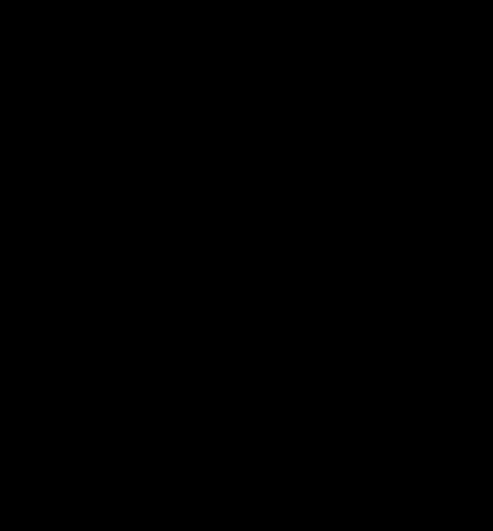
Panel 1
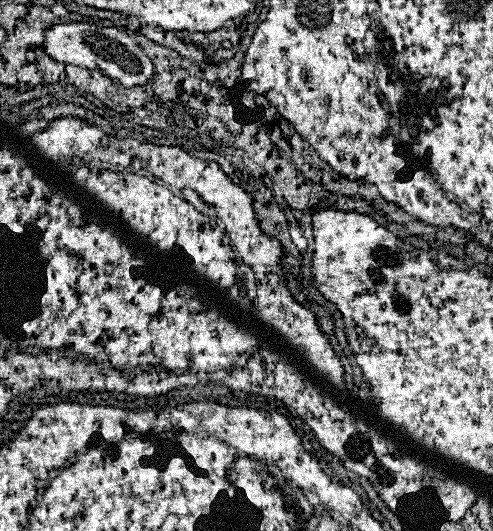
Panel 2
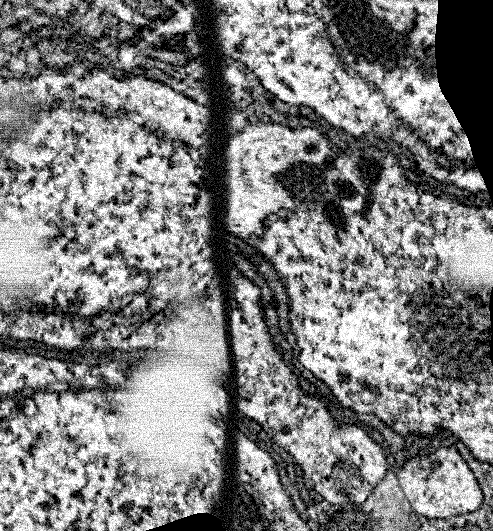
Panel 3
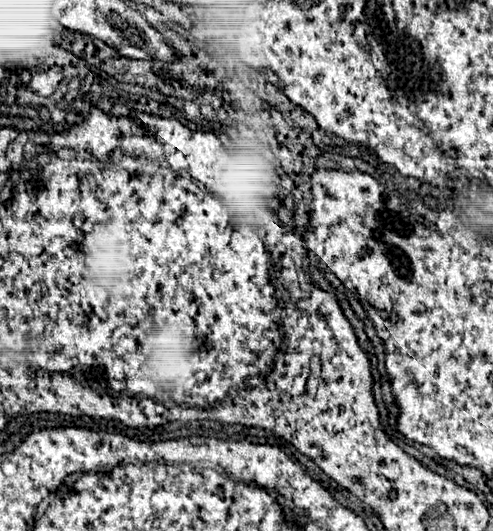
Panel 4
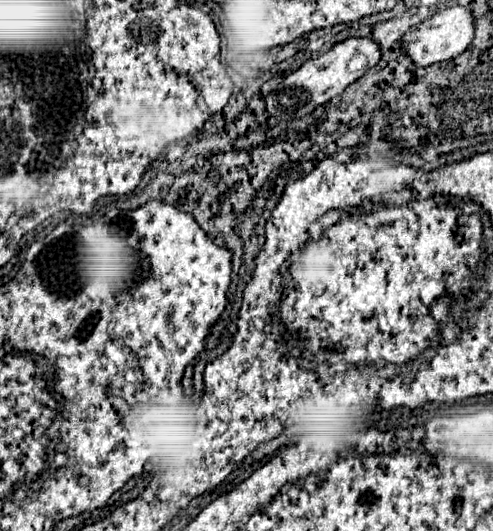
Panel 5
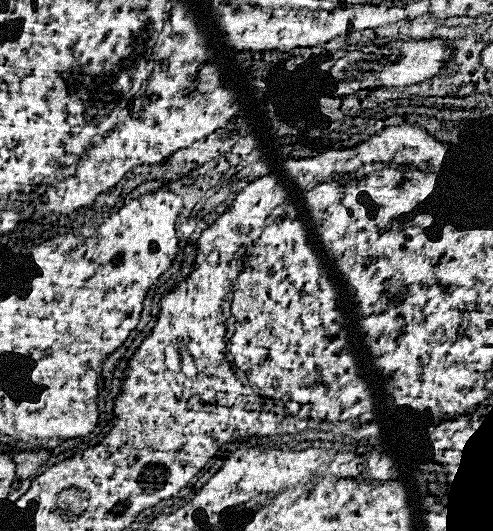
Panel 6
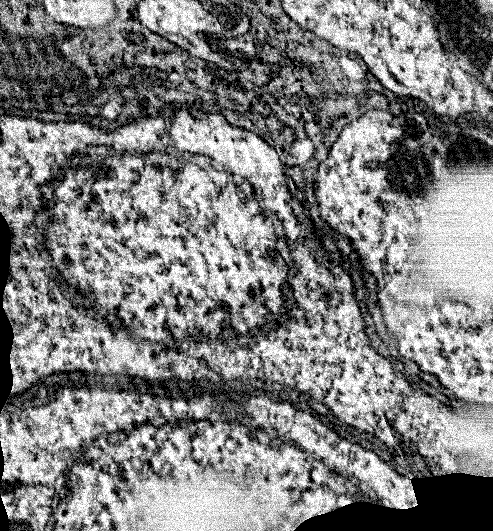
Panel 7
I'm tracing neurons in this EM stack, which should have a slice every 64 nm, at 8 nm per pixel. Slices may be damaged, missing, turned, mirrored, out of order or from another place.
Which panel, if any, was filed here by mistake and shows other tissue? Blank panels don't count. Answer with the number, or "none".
none

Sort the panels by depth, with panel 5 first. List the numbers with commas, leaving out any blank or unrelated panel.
5, 7, 3, 4, 2, 6

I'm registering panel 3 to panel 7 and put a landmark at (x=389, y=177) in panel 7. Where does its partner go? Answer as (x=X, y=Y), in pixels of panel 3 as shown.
(x=281, y=185)

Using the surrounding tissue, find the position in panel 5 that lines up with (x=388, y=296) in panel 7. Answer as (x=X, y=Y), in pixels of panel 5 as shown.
(x=163, y=392)

